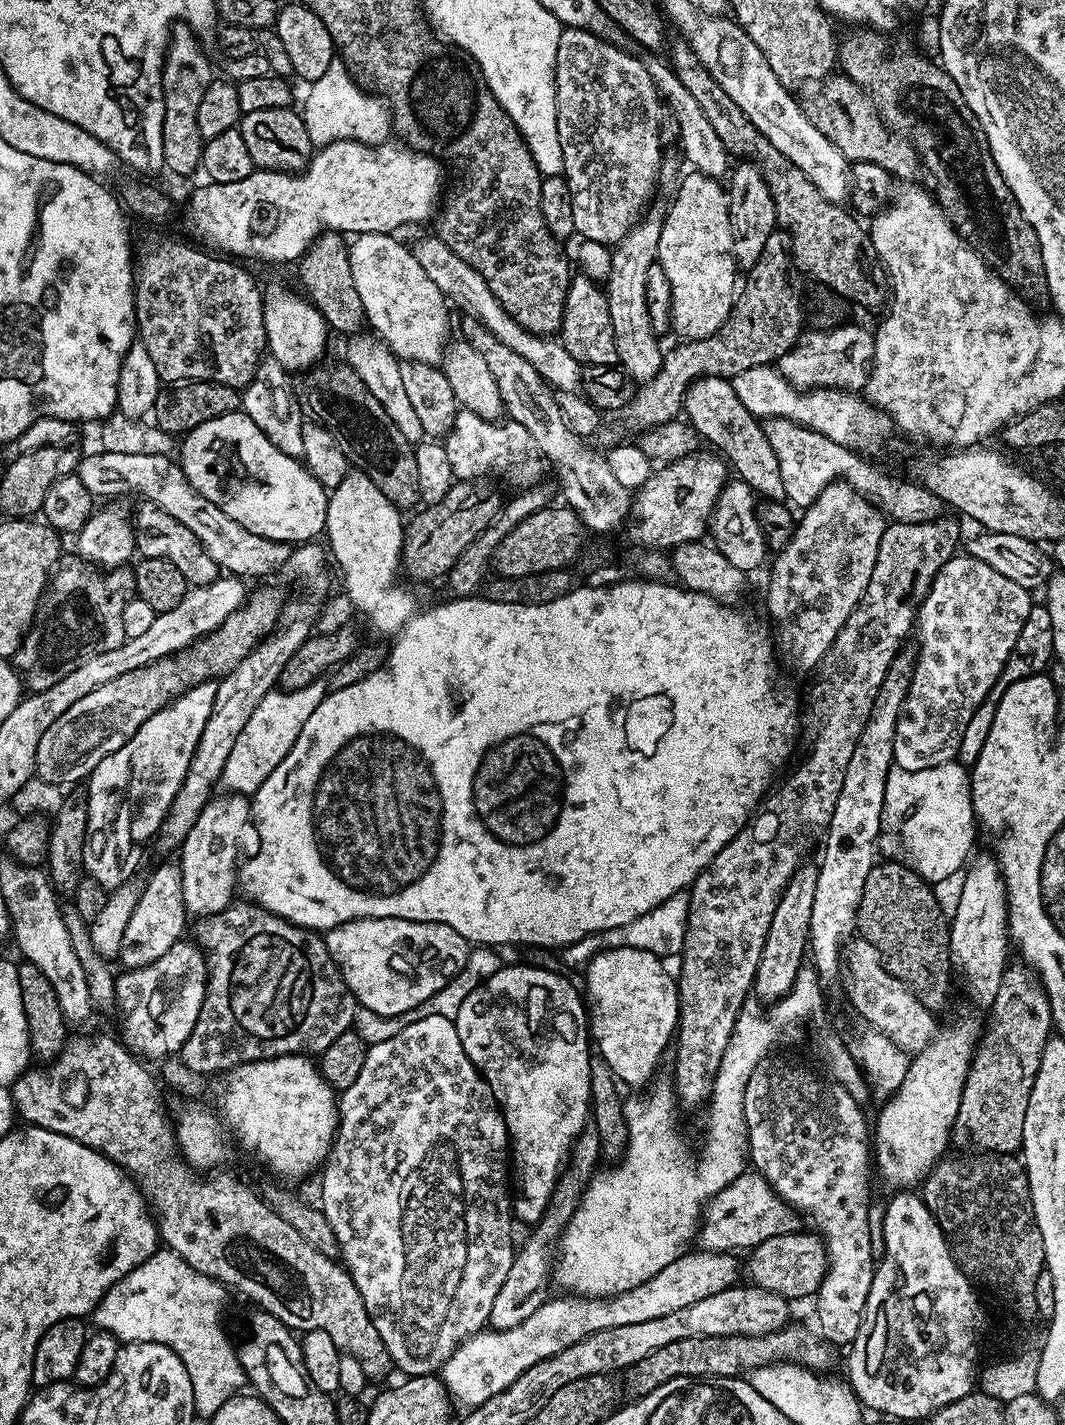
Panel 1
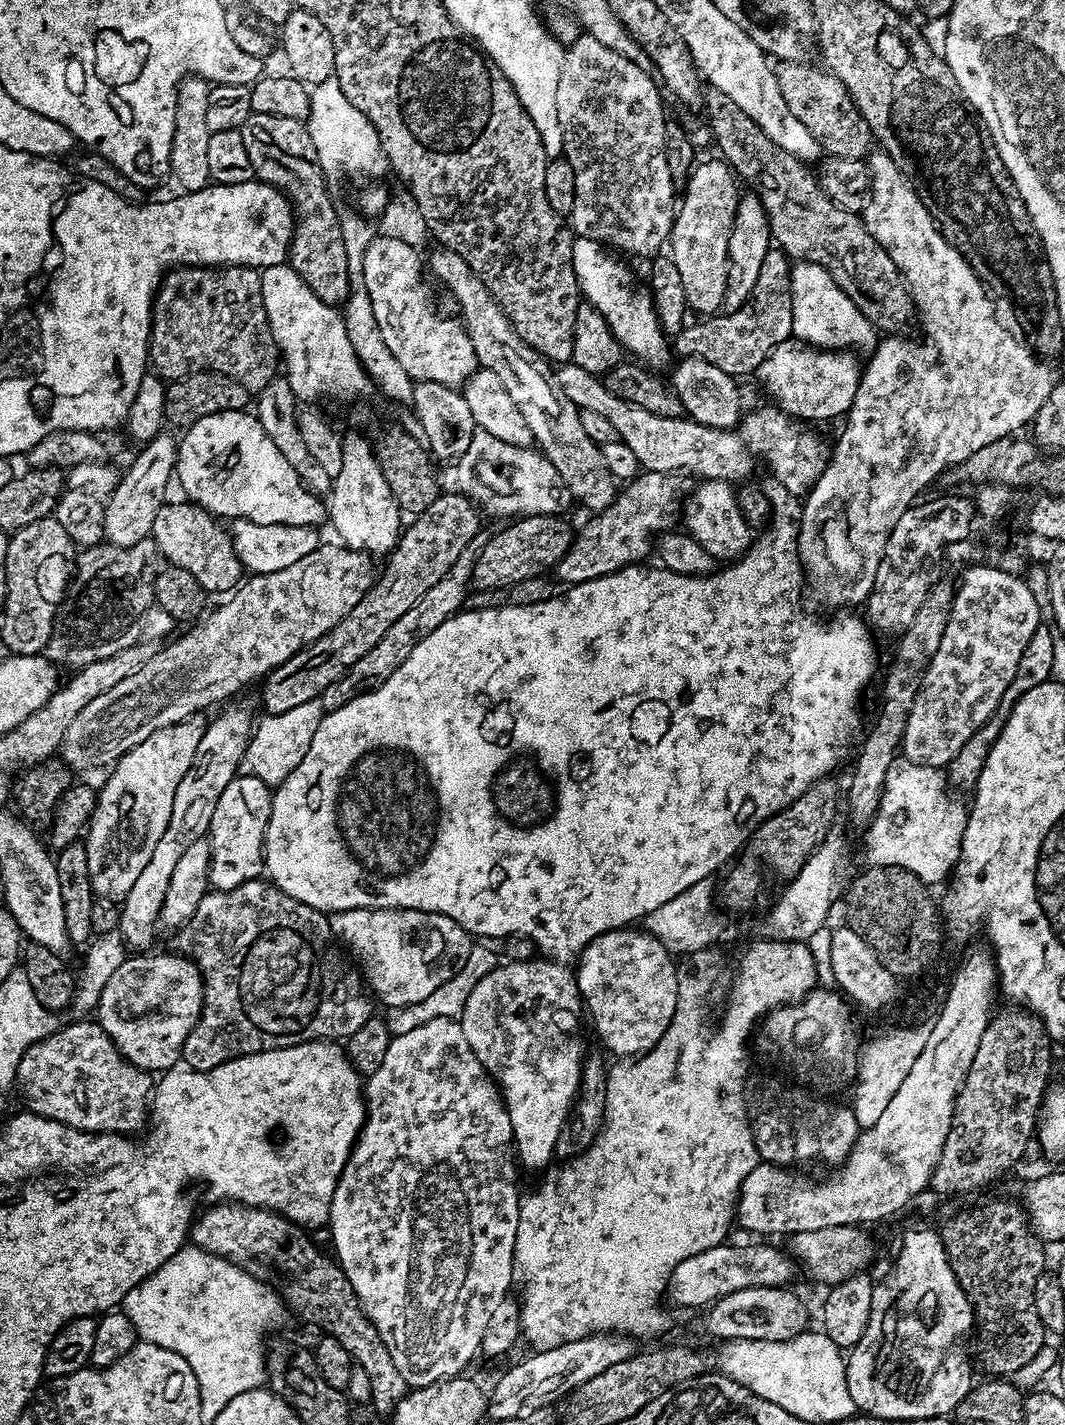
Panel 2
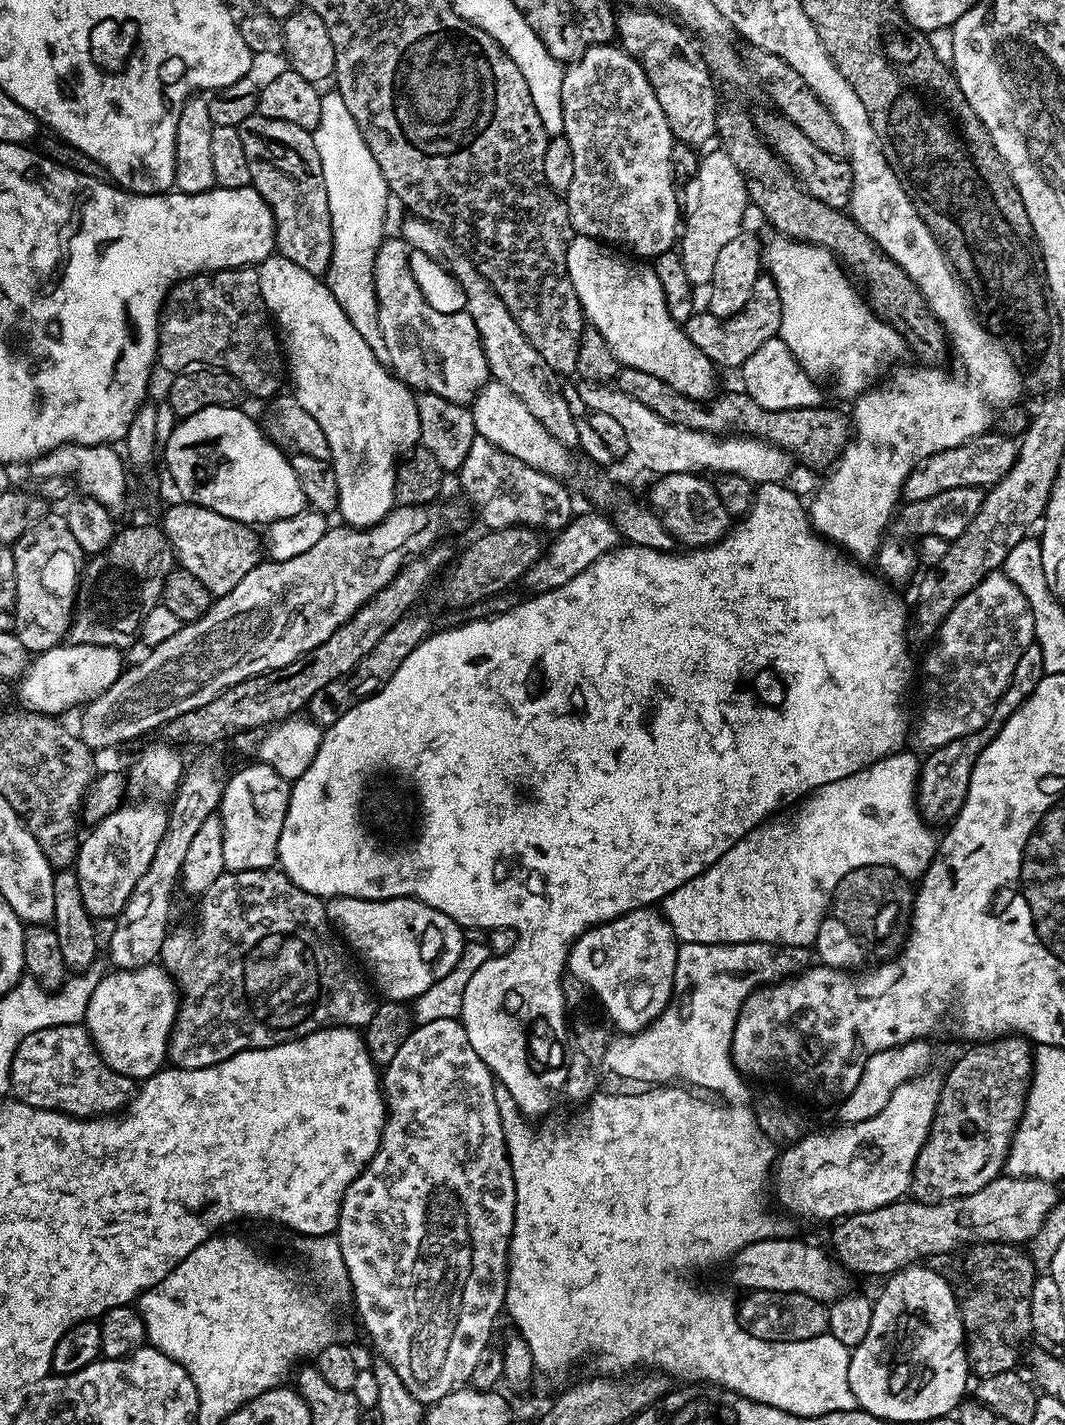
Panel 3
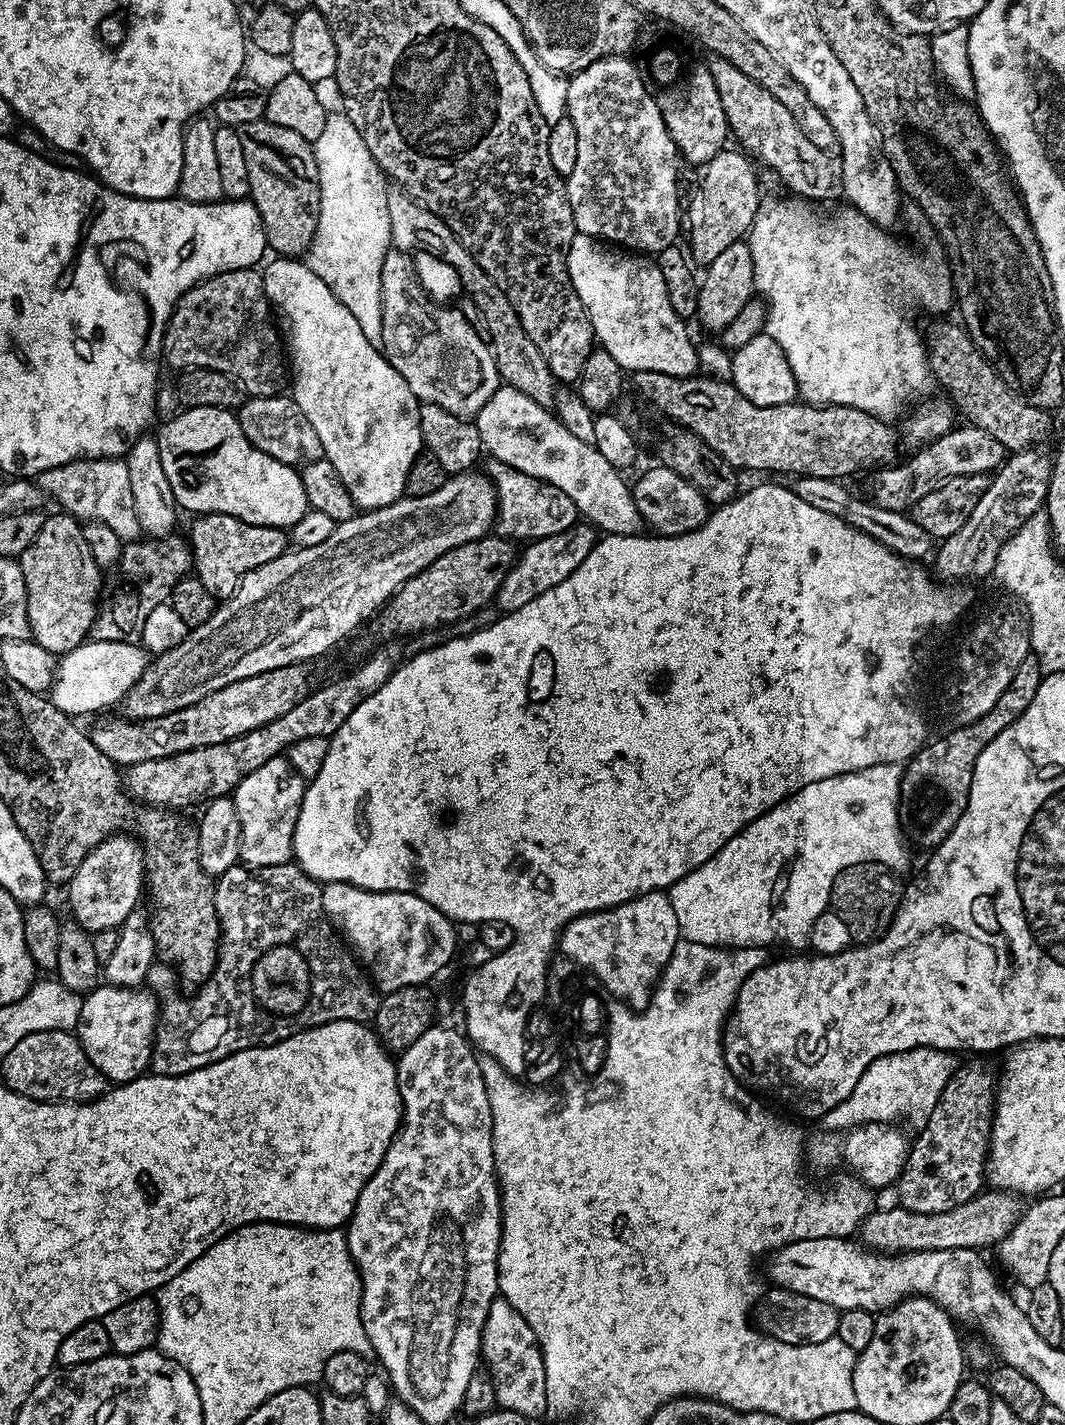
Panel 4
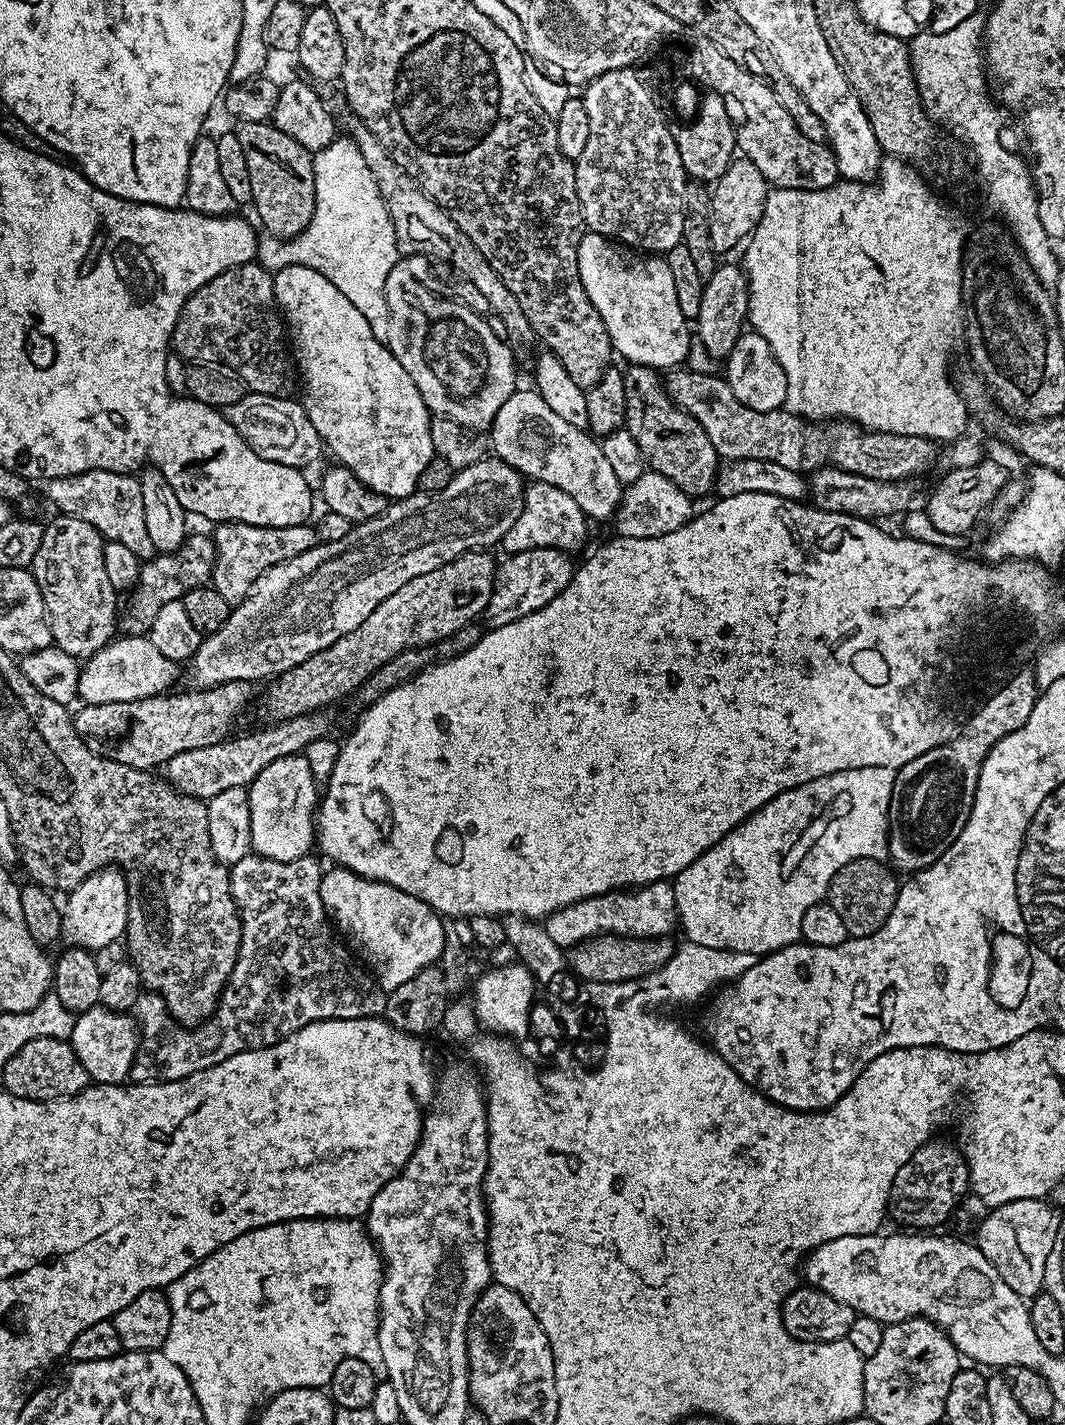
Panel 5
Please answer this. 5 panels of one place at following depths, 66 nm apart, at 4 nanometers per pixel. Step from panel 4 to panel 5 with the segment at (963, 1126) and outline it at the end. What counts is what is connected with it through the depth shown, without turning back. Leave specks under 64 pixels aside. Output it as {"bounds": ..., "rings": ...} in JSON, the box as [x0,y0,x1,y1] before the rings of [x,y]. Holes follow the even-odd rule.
{"bounds":[888,1138,970,1230],"rings":[[[933,1138],[928,1140],[920,1147],[919,1154],[907,1160],[905,1164],[898,1170],[898,1174],[892,1183],[892,1189],[888,1195],[888,1212],[900,1224],[905,1224],[905,1229],[908,1230],[936,1230],[939,1224],[944,1224],[948,1220],[948,1215],[956,1208],[956,1203],[960,1200],[960,1195],[970,1188],[970,1181],[968,1179],[968,1162],[963,1158],[951,1160],[950,1157],[958,1152],[952,1144],[947,1144],[944,1140]]]}

